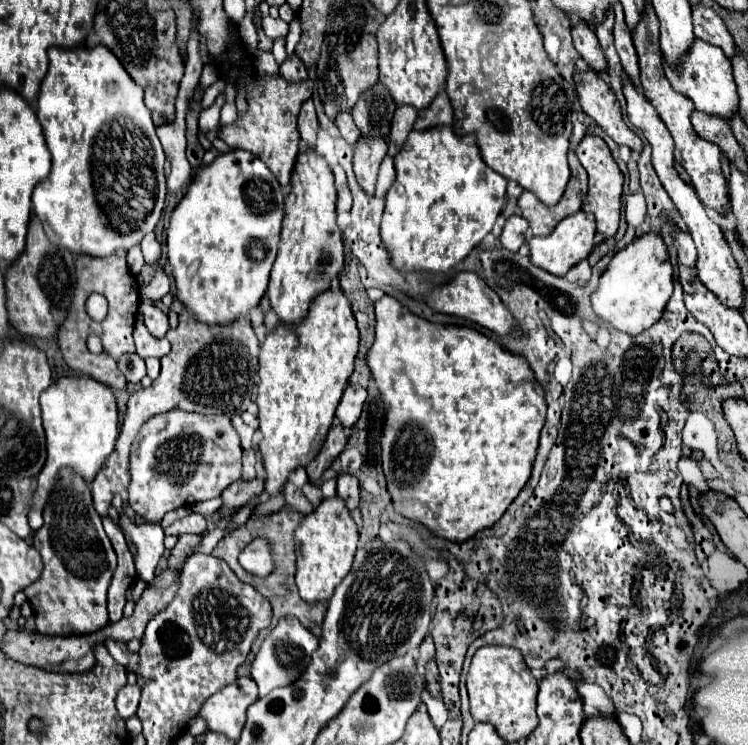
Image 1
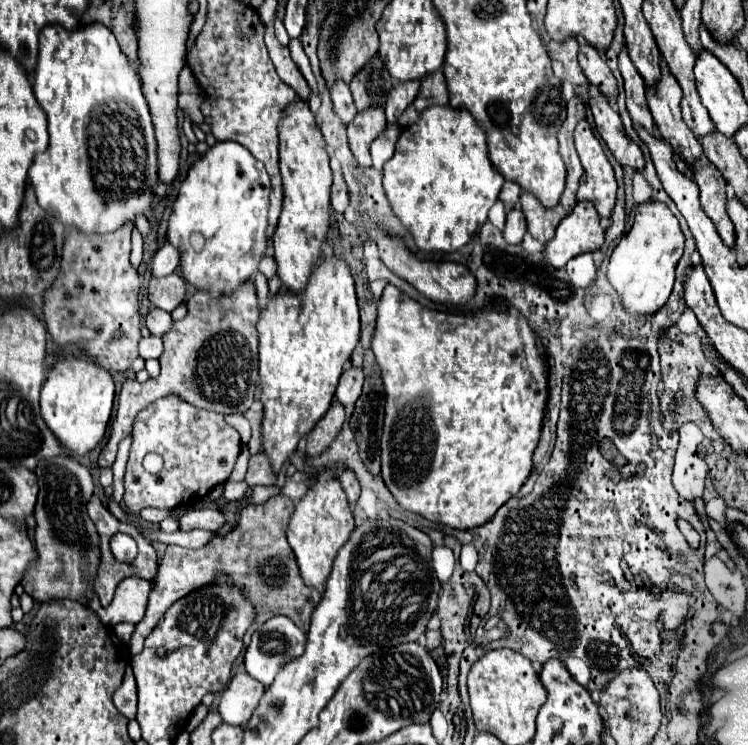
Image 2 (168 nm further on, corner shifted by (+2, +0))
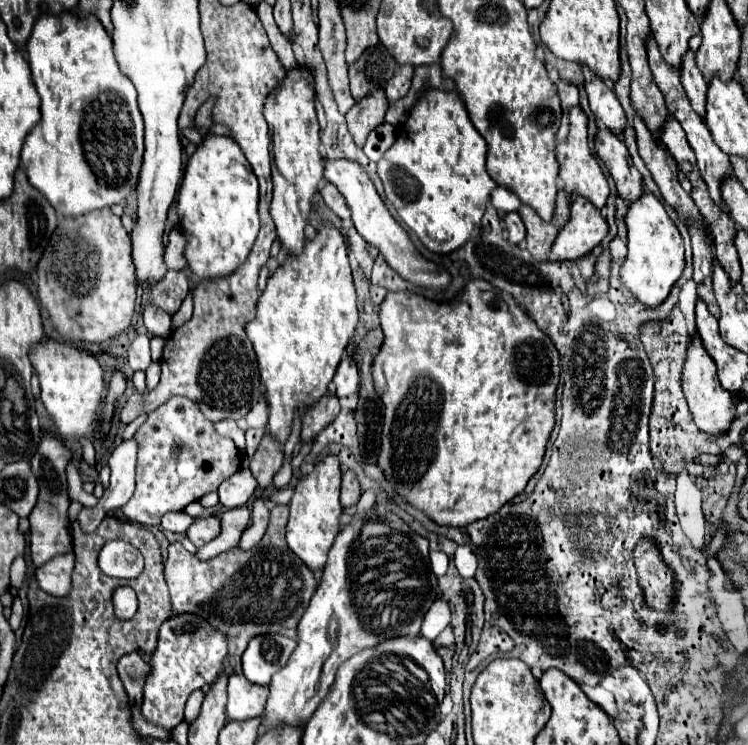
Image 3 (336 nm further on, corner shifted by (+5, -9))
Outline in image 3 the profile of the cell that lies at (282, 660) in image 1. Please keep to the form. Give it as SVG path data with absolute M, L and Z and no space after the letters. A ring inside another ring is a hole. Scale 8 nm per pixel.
M259 635L243 653L243 675L257 685L269 685L273 673L283 669L297 641L283 635Z

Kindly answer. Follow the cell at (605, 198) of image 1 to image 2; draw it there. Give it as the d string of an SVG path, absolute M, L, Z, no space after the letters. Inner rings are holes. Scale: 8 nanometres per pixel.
M580 120L576 124L574 144L576 144L578 158L582 162L582 168L584 168L580 188L578 188L578 200L594 202L600 218L608 218L616 202L618 186L616 186L614 170L604 154L604 148L594 136L586 120Z

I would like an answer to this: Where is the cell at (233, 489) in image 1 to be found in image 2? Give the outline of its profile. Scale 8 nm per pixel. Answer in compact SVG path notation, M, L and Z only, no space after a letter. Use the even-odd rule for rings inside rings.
M258 452L250 458L250 466L248 466L248 474L246 474L246 482L248 486L272 486L276 484L276 476L274 470L270 468L270 458L264 452Z

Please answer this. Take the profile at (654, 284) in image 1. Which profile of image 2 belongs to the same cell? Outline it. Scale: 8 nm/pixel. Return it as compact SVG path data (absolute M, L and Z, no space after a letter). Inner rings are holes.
M642 202L634 208L634 224L614 248L608 280L630 314L646 316L662 308L674 286L674 270L684 252L684 234L676 216L662 202Z

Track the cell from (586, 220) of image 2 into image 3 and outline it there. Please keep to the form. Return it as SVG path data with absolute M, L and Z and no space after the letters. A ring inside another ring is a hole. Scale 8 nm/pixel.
M583 199L573 201L571 219L559 231L553 243L553 255L557 261L575 261L591 253L607 235L607 221L601 213Z

